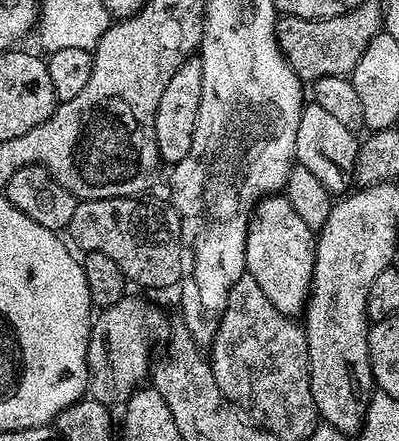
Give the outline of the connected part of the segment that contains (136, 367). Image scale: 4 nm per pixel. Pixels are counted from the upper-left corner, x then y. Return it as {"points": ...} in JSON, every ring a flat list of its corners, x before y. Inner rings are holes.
{"points":[[127,294,115,306,100,309,89,336,88,395,110,406,120,405,146,383,154,359,153,339,165,324,165,316,153,304]]}

